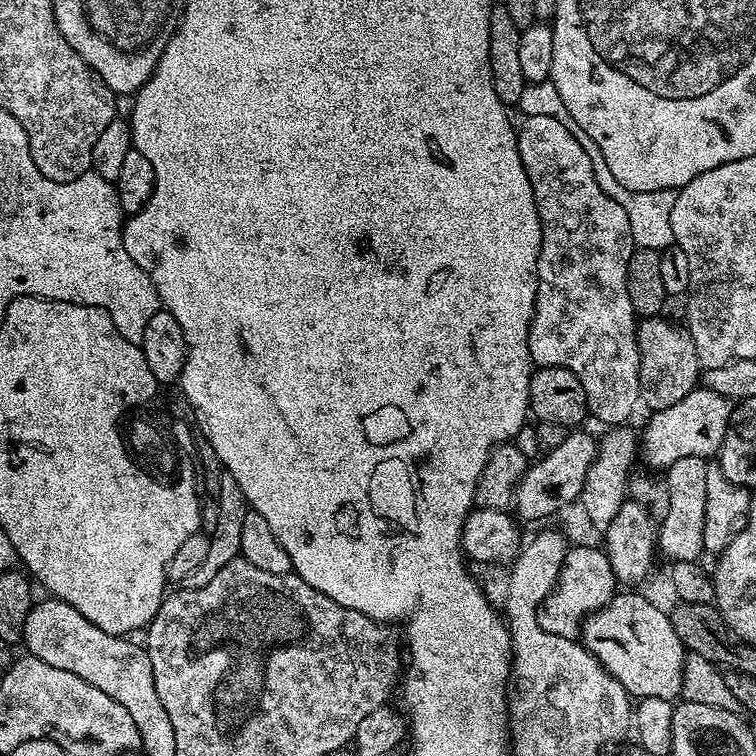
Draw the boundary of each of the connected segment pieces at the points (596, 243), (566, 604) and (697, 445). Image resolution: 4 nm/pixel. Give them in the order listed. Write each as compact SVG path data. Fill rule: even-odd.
M530 116L523 122L516 141L522 166L534 190L542 230L542 246L536 263L536 309L532 325L528 327L532 363L542 368L570 370L570 374L582 382L582 390L586 390L589 413L597 416L604 426L620 426L636 404L638 408L641 403L640 351L636 341L638 317L626 290L626 270L634 251L630 218L626 218L626 210L622 210L617 200L604 193L596 177L593 157L588 157L587 150L580 145L581 137L561 117Z
M569 547L559 581L536 614L542 630L575 641L581 635L585 619L599 608L606 607L612 597L617 595L616 575L608 561L608 554L596 548Z
M698 386L682 402L667 407L661 412L649 415L648 425L638 440L638 448L642 460L649 464L652 470L667 470L678 458L702 458L708 460L719 453L728 426L732 422L733 405L723 396L709 388ZM652 467L652 468L651 468ZM660 468L660 469L656 469Z

